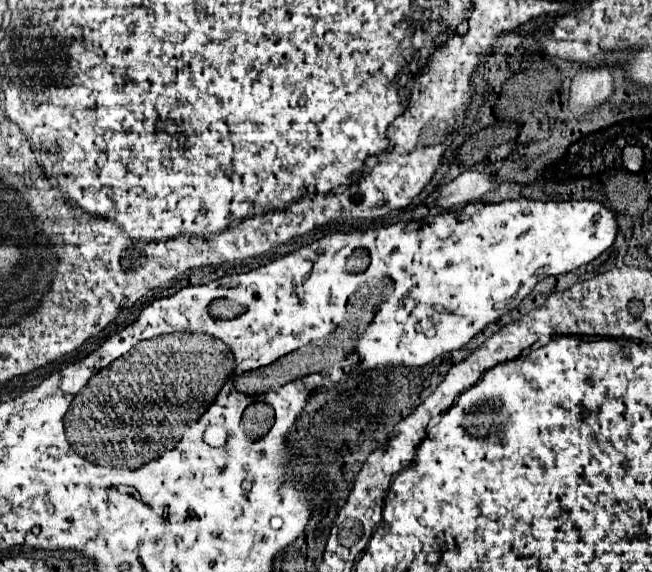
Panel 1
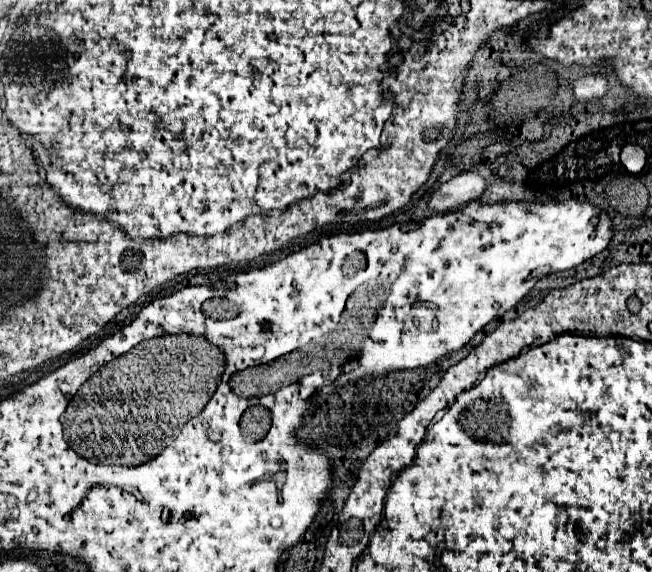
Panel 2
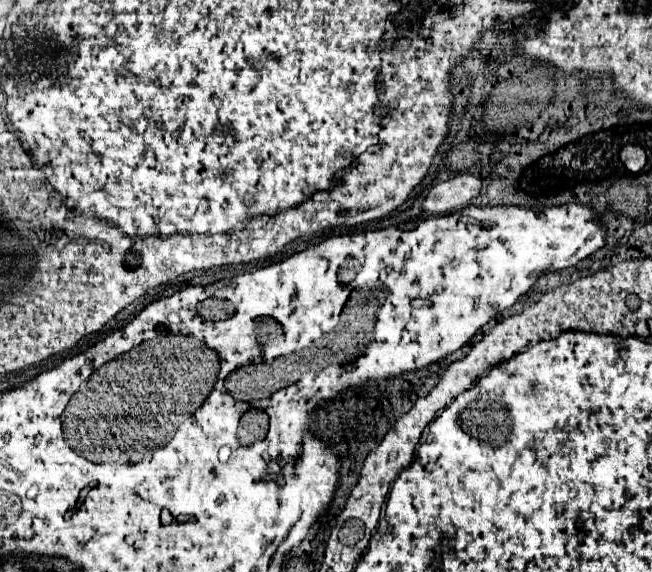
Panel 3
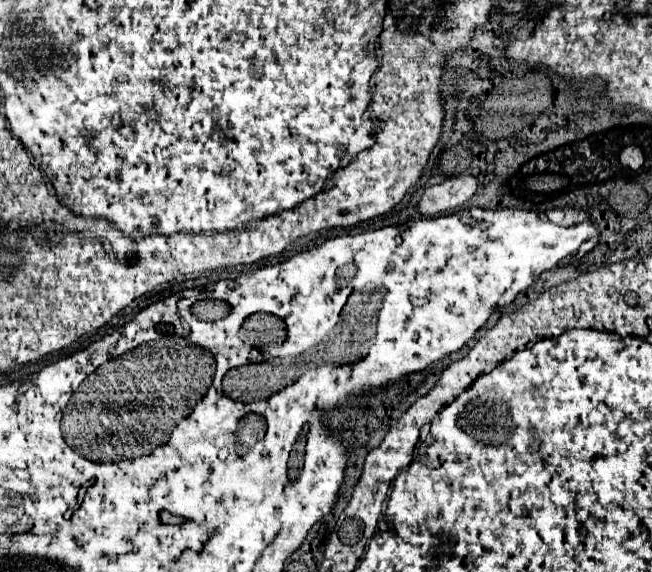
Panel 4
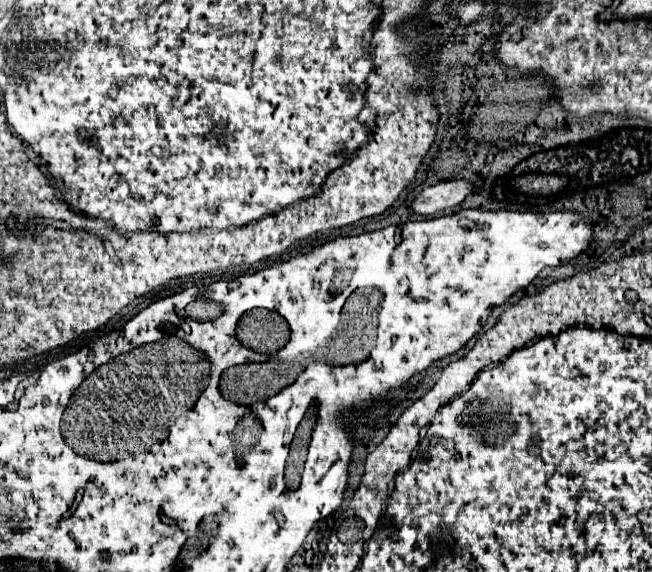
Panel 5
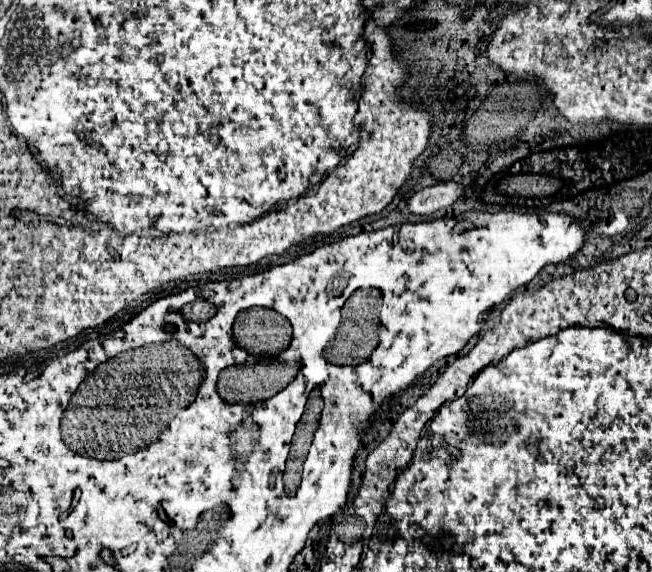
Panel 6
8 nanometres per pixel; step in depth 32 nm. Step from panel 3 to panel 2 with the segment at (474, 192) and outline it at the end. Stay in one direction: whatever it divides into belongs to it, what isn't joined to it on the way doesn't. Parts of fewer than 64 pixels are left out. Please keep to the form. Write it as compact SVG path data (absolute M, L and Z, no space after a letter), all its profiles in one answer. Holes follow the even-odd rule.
M462 172L450 182L434 190L428 206L436 212L448 212L466 206L472 200L478 200L486 190L486 180L478 172Z

